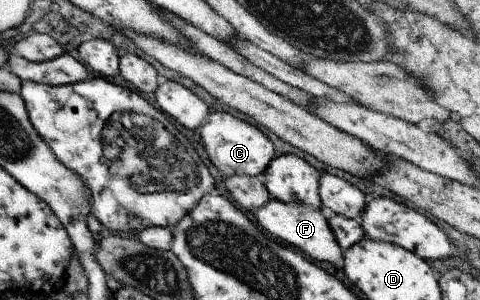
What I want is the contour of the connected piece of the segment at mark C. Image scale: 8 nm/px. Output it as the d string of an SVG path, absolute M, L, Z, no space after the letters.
M211 110L207 121L197 131L201 133L201 141L209 159L225 177L232 175L262 177L275 155L273 143L259 127L231 113Z

